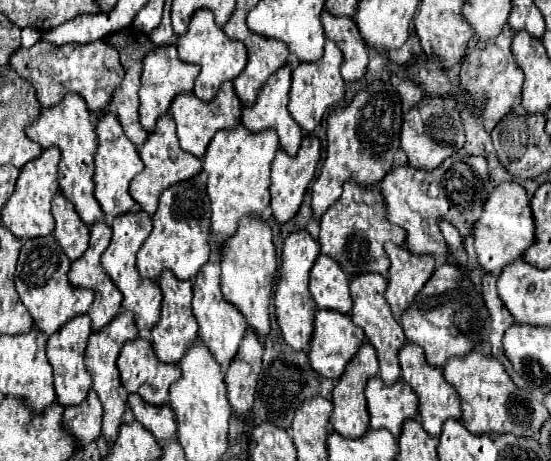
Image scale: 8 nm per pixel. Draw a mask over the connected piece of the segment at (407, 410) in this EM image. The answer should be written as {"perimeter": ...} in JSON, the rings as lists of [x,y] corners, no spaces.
{"perimeter":[[[379,375],[371,377],[365,385],[365,399],[371,429],[387,429],[393,437],[399,437],[405,419],[417,415],[417,397],[403,379],[385,385]]]}

